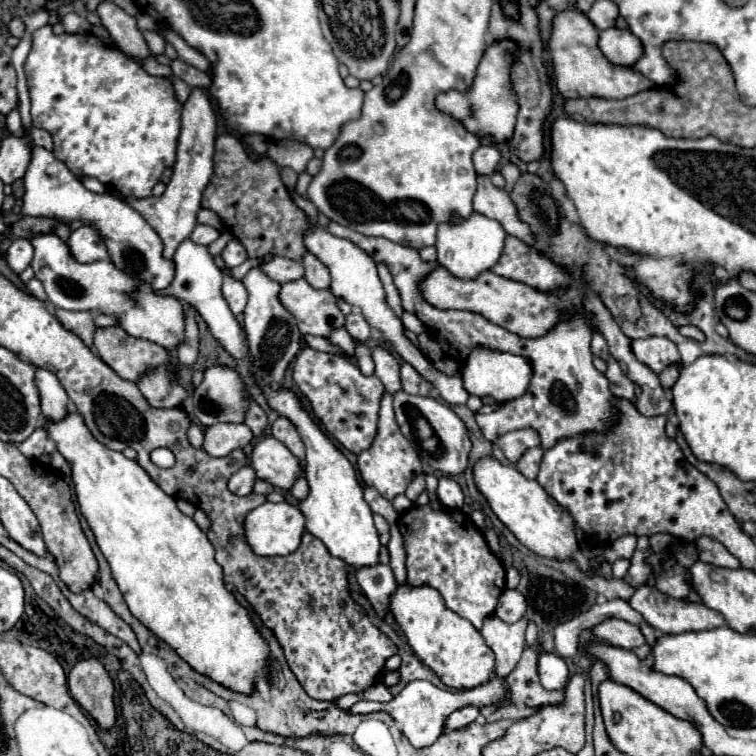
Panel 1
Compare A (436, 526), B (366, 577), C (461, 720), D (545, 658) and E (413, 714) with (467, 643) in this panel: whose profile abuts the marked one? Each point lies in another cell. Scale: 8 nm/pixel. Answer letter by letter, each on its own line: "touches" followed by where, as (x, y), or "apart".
A: touches (444, 603)
B: touches (390, 598)
C: apart
D: apart
E: touches (469, 688)

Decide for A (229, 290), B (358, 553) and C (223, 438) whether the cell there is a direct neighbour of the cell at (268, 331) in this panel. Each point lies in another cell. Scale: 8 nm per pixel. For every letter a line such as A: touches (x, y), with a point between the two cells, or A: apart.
A: touches (246, 299)
B: touches (272, 389)
C: apart

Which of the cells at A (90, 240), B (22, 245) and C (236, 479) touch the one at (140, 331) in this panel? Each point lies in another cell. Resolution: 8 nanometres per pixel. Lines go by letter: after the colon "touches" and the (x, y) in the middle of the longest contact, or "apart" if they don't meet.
A: touches (80, 261)
B: touches (33, 252)
C: apart

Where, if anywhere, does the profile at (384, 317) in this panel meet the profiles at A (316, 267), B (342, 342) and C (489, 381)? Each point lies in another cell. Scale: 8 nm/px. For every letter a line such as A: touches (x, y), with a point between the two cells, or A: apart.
A: touches (322, 264)
B: apart
C: touches (463, 385)

